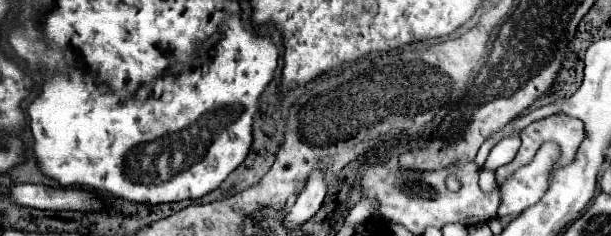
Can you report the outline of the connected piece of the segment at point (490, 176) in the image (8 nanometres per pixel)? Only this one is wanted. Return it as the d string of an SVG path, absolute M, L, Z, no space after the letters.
M481 168L481 172L479 172L479 186L481 186L483 192L493 190L493 186L495 186L495 170Z

